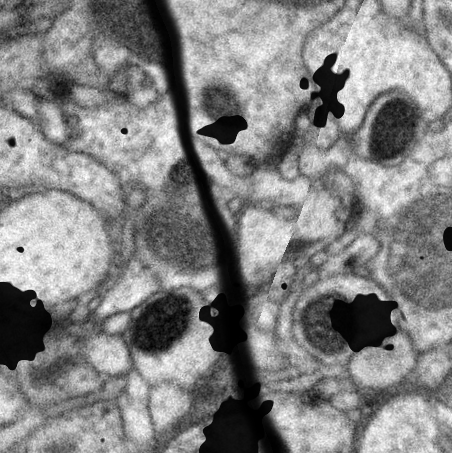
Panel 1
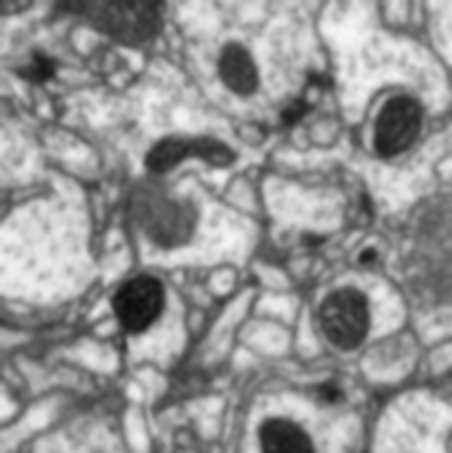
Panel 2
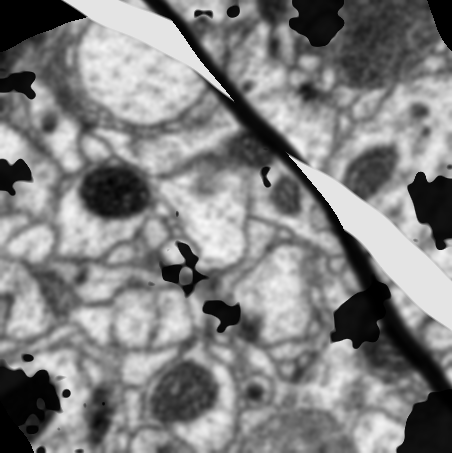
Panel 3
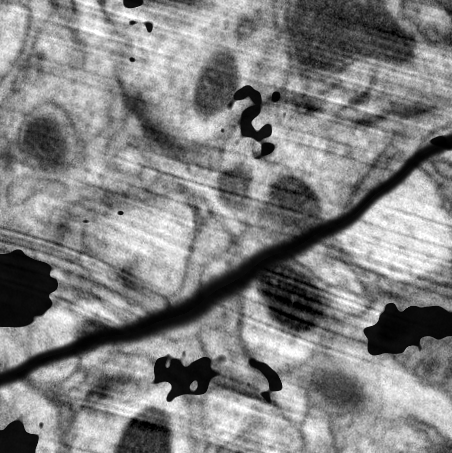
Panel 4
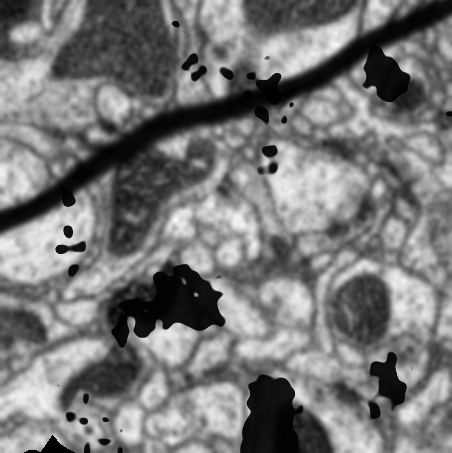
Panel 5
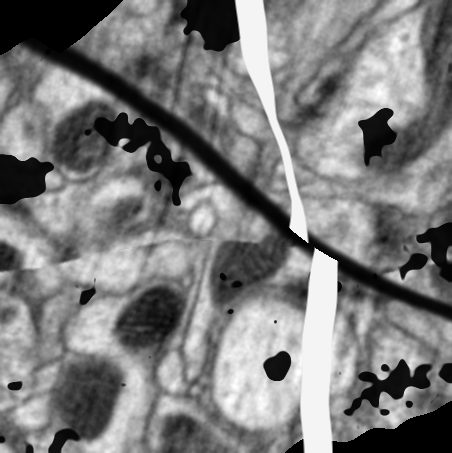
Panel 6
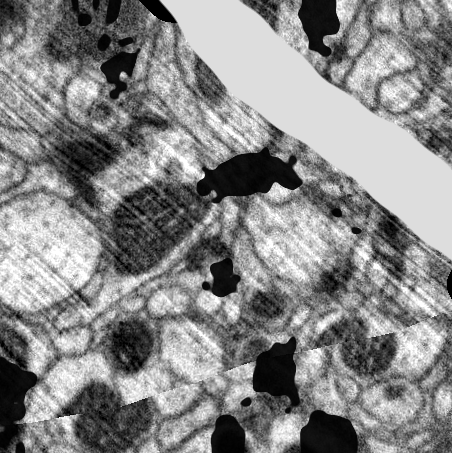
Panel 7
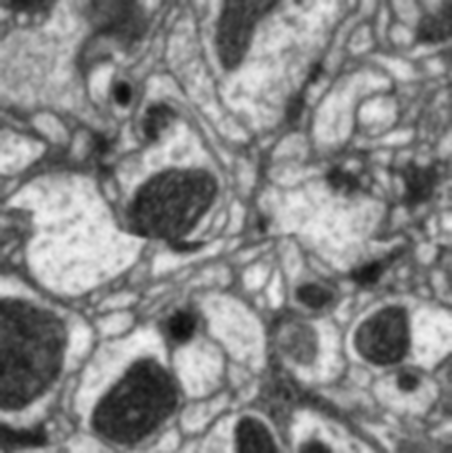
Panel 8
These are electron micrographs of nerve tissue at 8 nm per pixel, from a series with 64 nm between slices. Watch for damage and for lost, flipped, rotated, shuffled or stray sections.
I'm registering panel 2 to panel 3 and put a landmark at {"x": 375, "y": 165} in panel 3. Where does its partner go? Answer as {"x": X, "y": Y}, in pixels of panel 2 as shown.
{"x": 231, "y": 55}

